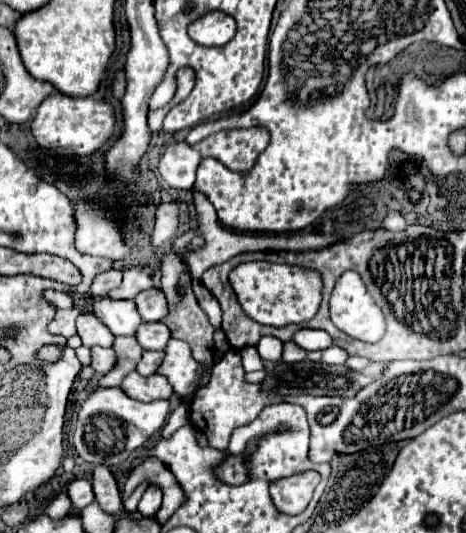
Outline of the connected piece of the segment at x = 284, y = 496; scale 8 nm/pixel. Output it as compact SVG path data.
M305 471L273 483L271 497L275 507L285 515L299 515L309 505L317 483L319 483L319 473L315 471Z

